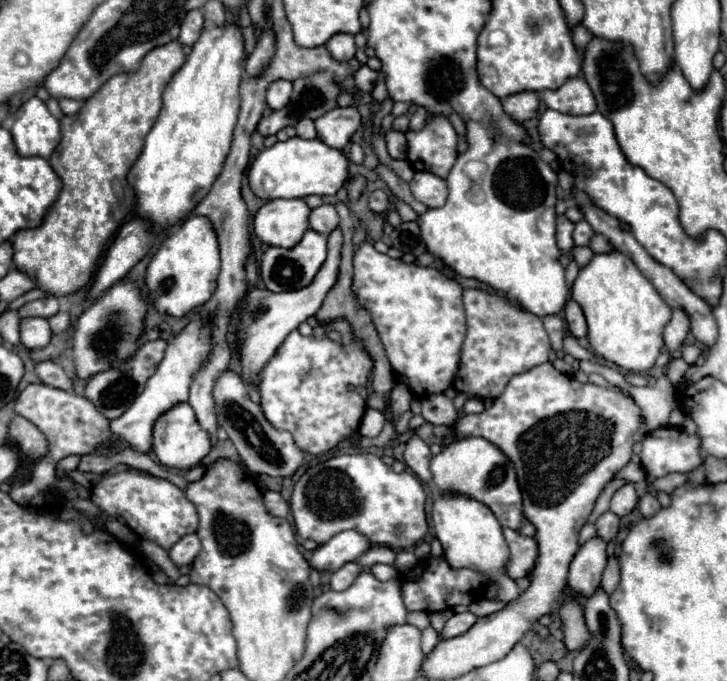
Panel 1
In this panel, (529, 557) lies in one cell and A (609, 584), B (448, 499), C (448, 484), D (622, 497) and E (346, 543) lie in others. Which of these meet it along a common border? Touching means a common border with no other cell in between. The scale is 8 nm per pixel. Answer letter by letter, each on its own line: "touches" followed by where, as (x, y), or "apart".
A: apart
B: touches (508, 555)
C: touches (511, 528)
D: apart
E: apart

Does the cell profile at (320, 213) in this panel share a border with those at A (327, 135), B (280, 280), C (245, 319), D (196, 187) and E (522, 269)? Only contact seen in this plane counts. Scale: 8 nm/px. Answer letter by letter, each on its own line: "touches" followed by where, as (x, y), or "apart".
A: apart
B: touches (318, 232)
C: touches (331, 230)
D: apart
E: apart

